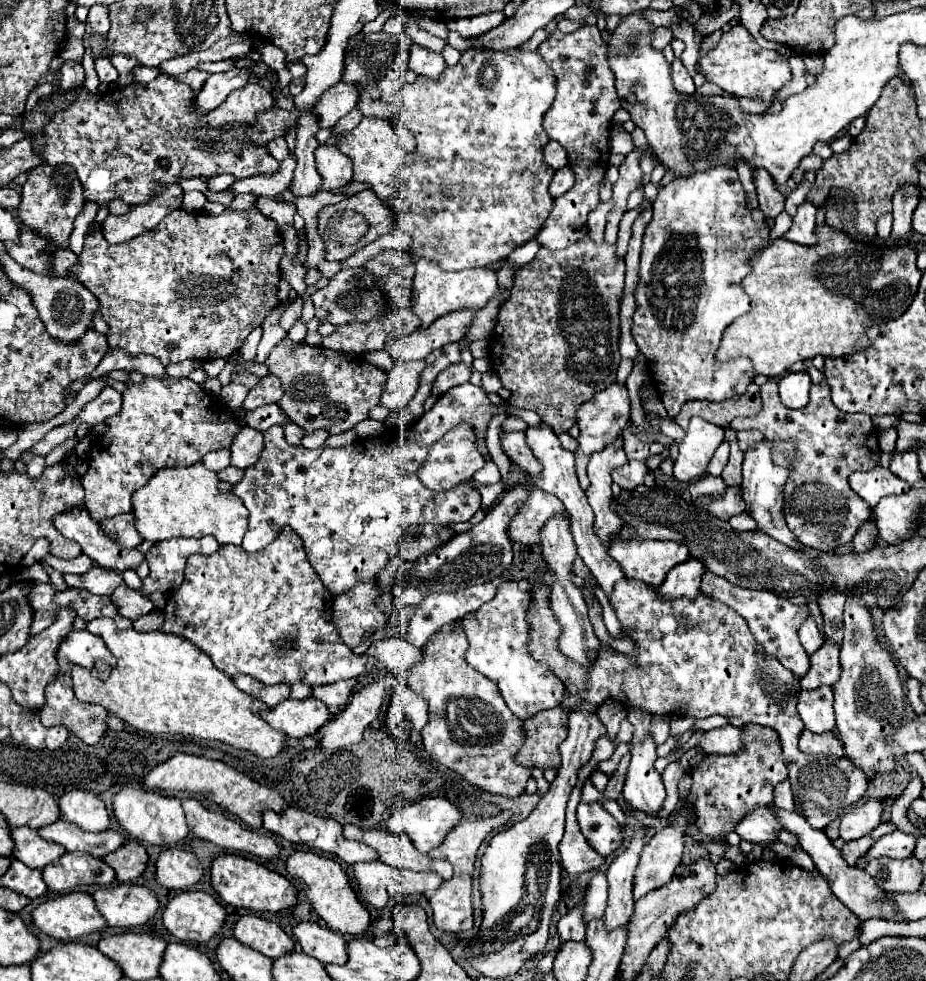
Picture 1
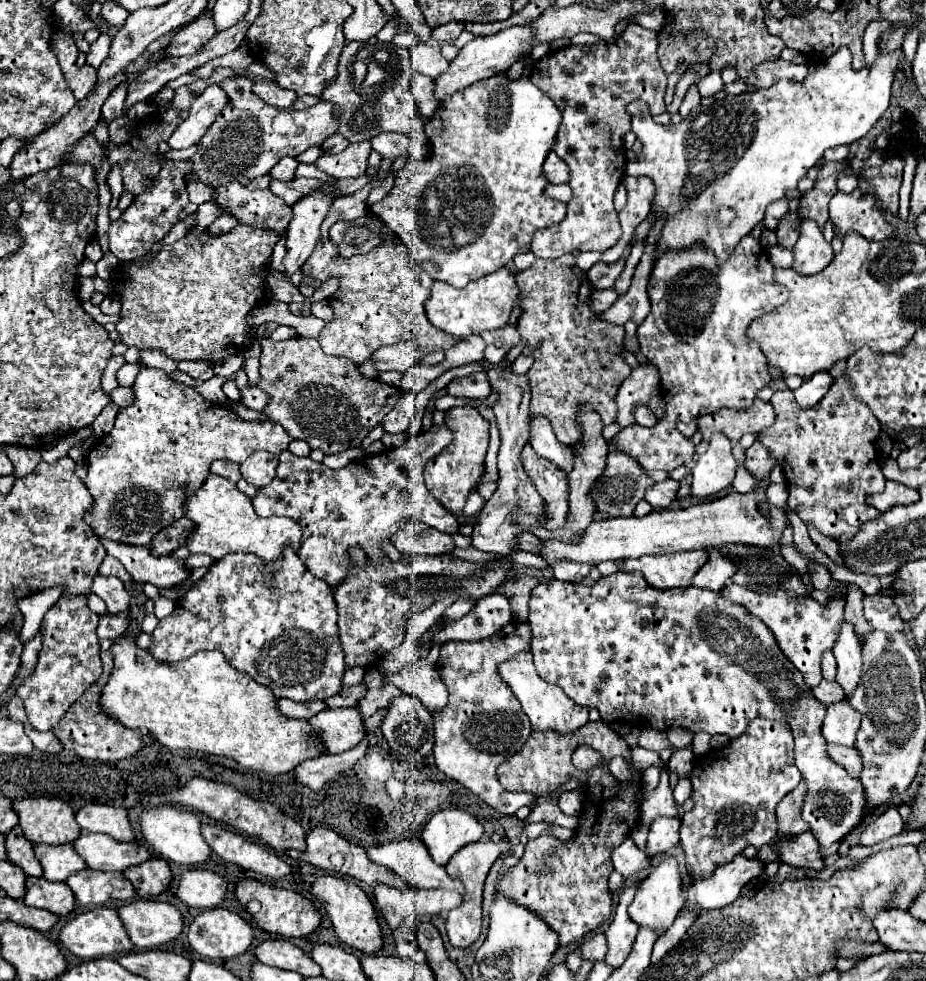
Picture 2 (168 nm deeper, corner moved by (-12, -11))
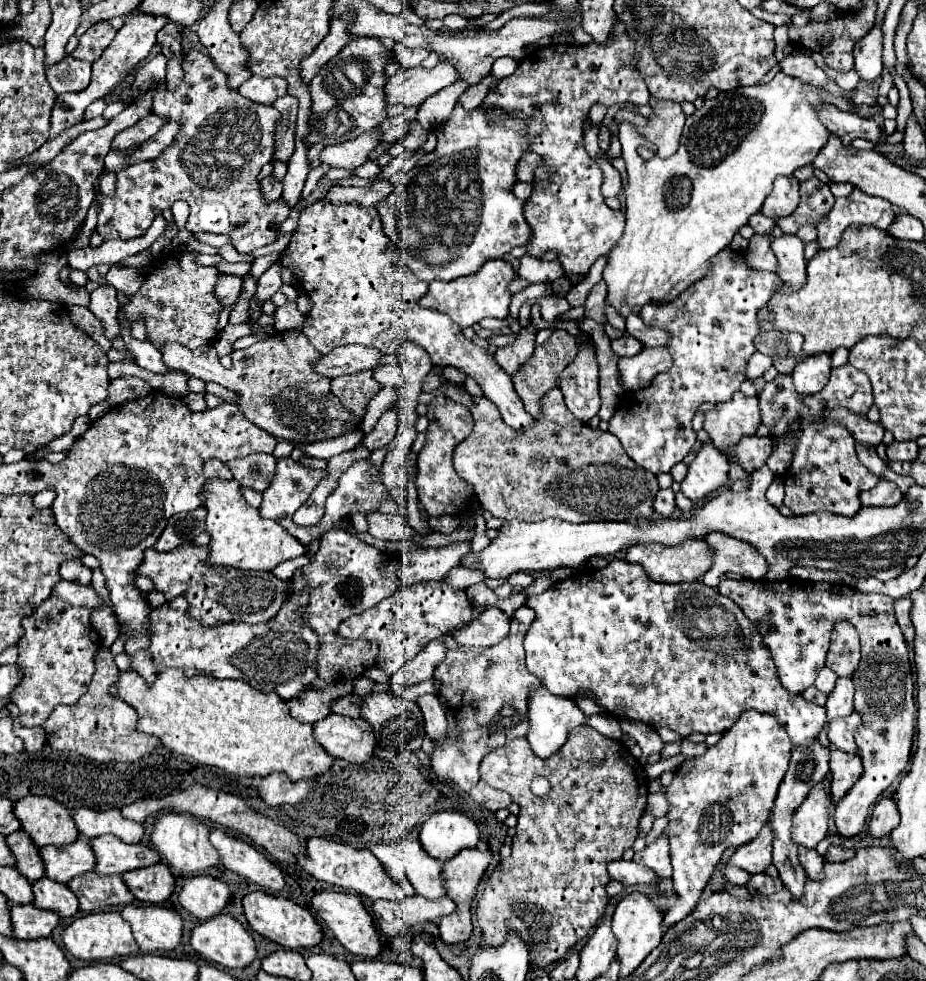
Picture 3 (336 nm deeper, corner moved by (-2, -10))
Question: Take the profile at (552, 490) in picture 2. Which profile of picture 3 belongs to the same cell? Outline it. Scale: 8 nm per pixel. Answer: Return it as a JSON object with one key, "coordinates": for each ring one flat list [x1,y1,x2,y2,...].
{"coordinates":[[559,388,549,390,549,394,543,398,545,414,537,420,539,434,525,434,521,430,505,426,499,410,487,398,473,400,475,406,471,408,471,414,475,418,475,432,455,448,453,460,457,474,473,486,475,496,479,498,485,512,491,512,495,518,503,518,507,522,537,522,547,518,559,518,571,524,583,524,593,520,627,520,629,516,653,516,653,494,657,494,659,490,655,474,633,464,631,458,625,454,621,442,611,432,593,430,587,424,581,426,581,422,573,422,573,416,565,406]]}

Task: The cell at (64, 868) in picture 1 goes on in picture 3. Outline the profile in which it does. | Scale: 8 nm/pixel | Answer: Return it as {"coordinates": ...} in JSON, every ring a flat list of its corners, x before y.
{"coordinates":[[85,872,67,882,67,888,77,896,79,910,101,912,113,906,125,906,135,902,135,896,125,886,121,876,101,876,97,872]]}

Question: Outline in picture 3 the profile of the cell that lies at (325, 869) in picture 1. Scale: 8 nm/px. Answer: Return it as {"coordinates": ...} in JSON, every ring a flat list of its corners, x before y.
{"coordinates":[[323,890,323,892,317,892,313,896,311,906,313,906,313,910,317,910,317,914,323,918,323,922,327,924,327,928,341,942,341,946,345,950,349,950,351,954,357,954,357,956,363,956,363,958,375,958,381,952,379,934,373,928,373,920,369,916,369,912,363,908,363,904,361,904,361,900,359,900,357,894]]}

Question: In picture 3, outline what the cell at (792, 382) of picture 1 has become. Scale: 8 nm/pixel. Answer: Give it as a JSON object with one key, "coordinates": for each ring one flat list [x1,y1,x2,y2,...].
{"coordinates":[[821,354,821,358,805,358,793,370,795,390,799,394,817,394,823,390,831,374,831,356]]}

